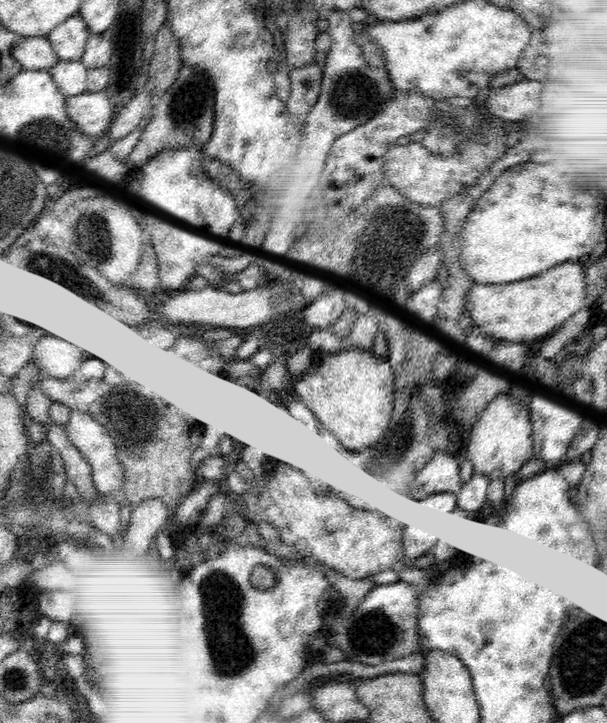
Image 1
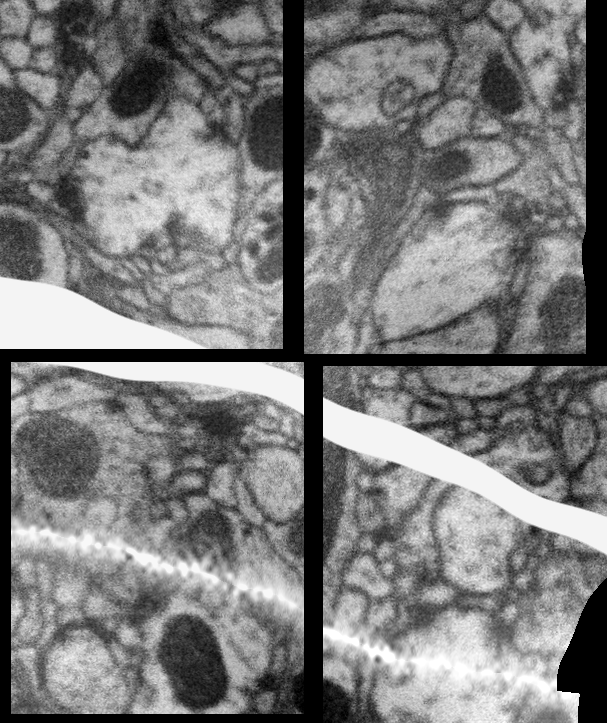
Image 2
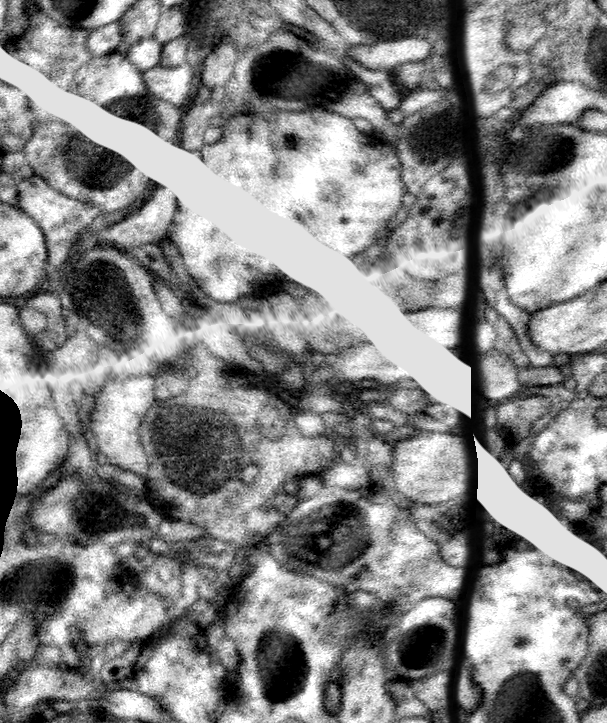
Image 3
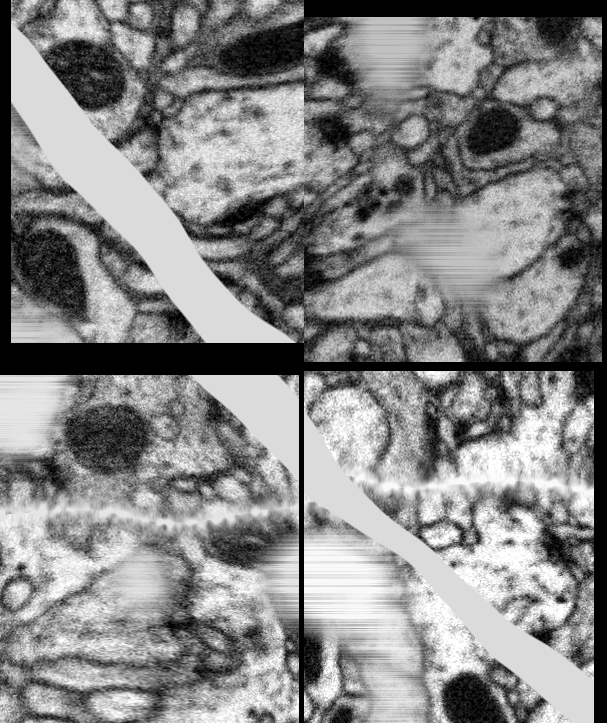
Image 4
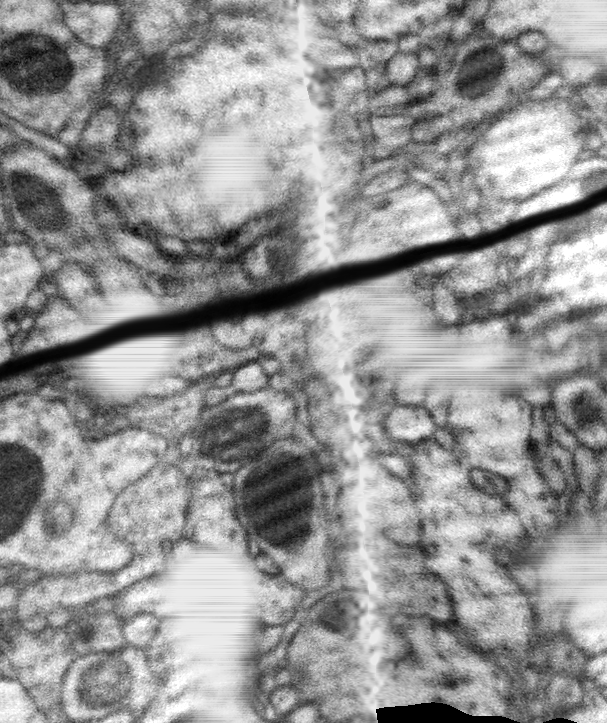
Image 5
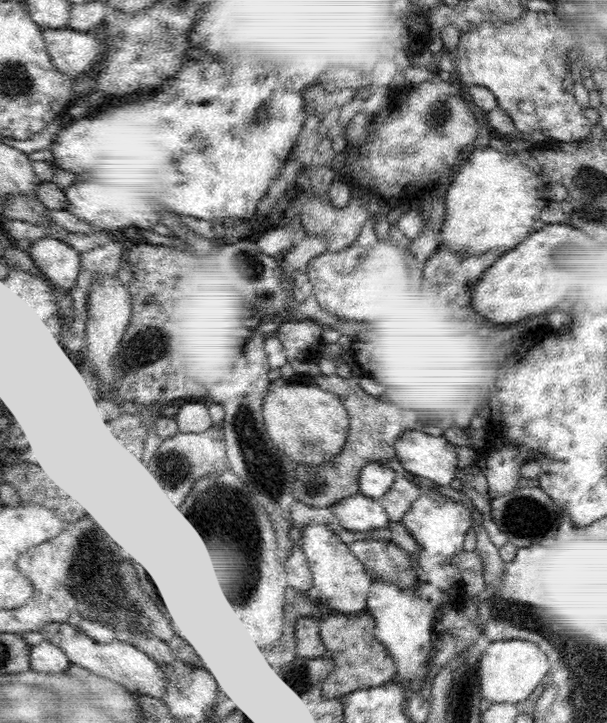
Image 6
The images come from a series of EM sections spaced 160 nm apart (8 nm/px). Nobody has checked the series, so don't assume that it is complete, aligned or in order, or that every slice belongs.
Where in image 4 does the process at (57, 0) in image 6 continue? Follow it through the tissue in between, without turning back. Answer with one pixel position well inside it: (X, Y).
(114, 5)

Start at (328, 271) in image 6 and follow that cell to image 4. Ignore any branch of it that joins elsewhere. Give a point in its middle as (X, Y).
(398, 285)

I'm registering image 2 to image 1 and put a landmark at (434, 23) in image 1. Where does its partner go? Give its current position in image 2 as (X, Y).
(368, 55)

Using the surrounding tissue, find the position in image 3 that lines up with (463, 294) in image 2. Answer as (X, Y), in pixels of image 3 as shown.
(586, 274)

